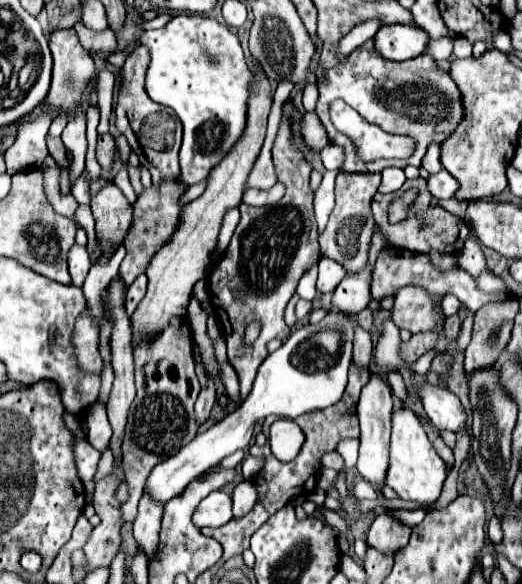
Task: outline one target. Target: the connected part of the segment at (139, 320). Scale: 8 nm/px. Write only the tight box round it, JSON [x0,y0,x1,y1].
[130,70,272,346]

